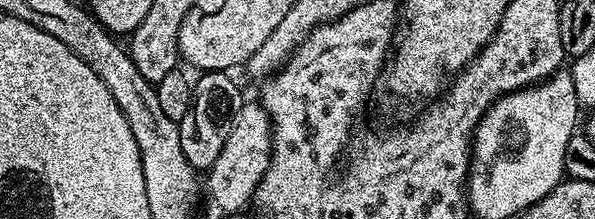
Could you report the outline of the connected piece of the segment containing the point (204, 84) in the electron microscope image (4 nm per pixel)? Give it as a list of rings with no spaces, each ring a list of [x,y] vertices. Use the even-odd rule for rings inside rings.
[[[227,71],[205,72],[195,77],[192,85],[192,105],[186,110],[186,118],[178,121],[182,152],[186,154],[186,162],[197,170],[207,170],[218,162],[218,154],[222,154],[222,145],[226,142],[226,134],[230,134],[230,126],[234,122],[234,114],[246,102],[246,96],[231,80]]]

